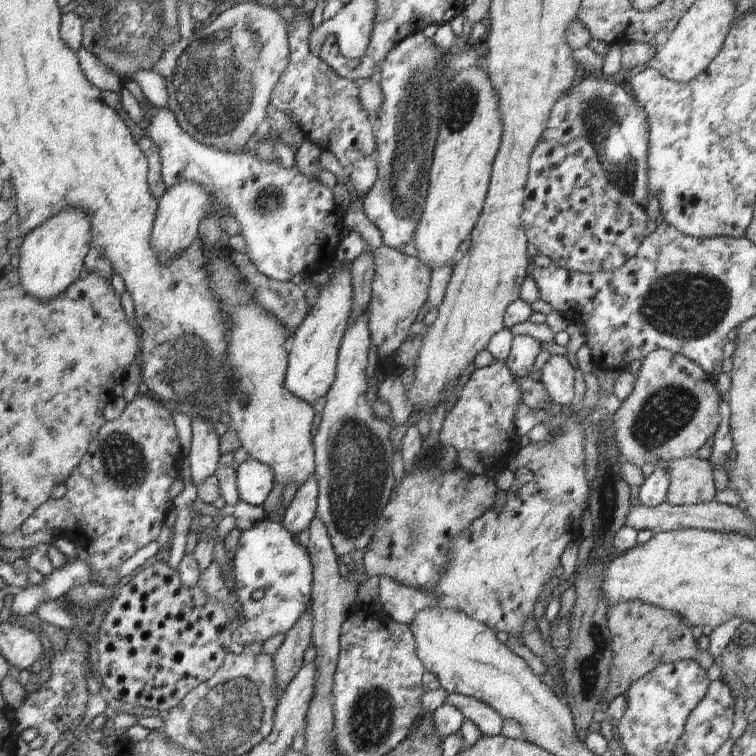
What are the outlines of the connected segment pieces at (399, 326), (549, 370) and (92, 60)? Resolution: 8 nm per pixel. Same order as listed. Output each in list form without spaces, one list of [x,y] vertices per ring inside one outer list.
[[[383,244],[373,249],[375,275],[372,281],[372,292],[367,312],[369,316],[369,333],[371,346],[376,348],[377,369],[386,377],[399,377],[404,370],[393,356],[398,347],[409,337],[410,326],[415,322],[420,308],[427,302],[427,290],[431,281],[431,269],[418,256],[411,257],[402,251]]]
[[[550,355],[536,377],[544,385],[554,403],[572,405],[575,394],[575,371],[565,355]]]
[[[81,48],[77,51],[77,58],[84,76],[92,86],[100,91],[110,91],[120,94],[124,85],[121,79],[112,74],[94,54],[87,49]]]

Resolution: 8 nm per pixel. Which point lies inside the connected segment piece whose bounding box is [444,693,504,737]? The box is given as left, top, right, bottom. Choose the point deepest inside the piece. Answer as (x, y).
(489, 721)

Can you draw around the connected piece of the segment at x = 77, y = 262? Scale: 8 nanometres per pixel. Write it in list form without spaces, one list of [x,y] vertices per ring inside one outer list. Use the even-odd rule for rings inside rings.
[[[66,207],[59,210],[59,213],[48,217],[39,227],[32,229],[25,235],[19,249],[19,279],[25,293],[39,298],[39,301],[49,301],[63,293],[84,270],[85,258],[91,247],[89,216],[80,207]]]

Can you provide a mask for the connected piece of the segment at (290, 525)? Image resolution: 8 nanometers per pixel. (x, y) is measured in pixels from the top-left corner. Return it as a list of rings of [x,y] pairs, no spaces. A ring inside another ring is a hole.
[[[312,473],[297,489],[287,507],[282,524],[295,536],[309,528],[310,521],[316,517],[317,476]]]

